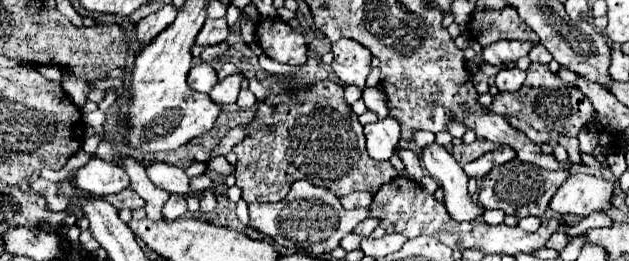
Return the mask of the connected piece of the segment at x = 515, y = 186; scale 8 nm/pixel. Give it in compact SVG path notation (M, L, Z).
M511 160L507 164L501 164L499 168L493 168L481 184L479 190L479 202L485 208L501 208L505 214L513 214L517 218L523 216L543 216L545 208L549 206L549 200L557 192L557 188L565 182L569 174L565 170L549 172L535 168L533 164L521 162L521 160Z

